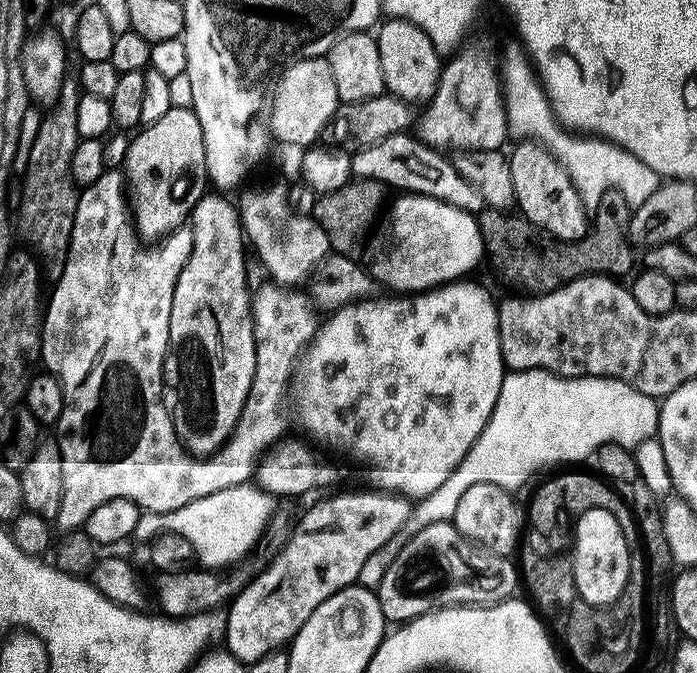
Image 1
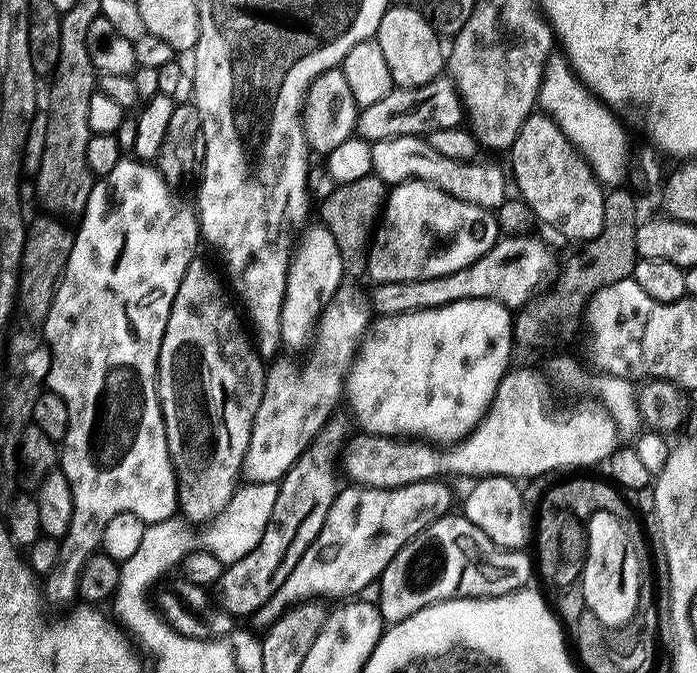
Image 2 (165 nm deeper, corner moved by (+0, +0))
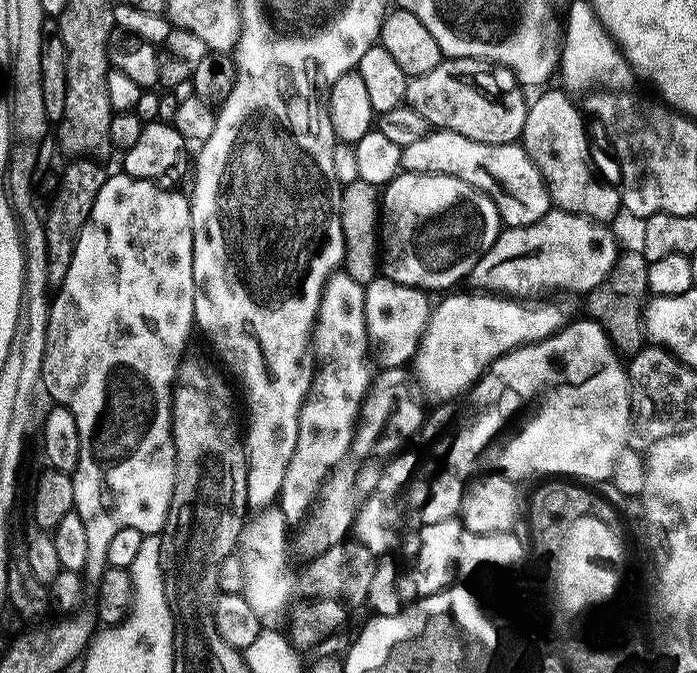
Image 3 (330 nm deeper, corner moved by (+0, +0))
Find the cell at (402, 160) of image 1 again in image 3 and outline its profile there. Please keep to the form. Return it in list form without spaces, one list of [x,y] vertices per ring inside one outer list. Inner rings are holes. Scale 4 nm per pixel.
[[[434,130],[426,138],[418,138],[418,142],[410,142],[410,146],[400,149],[400,166],[405,172],[429,172],[439,176],[456,176],[462,182],[474,186],[484,192],[494,202],[500,215],[501,225],[509,228],[521,228],[527,224],[538,222],[550,210],[548,187],[540,176],[538,166],[526,154],[523,143],[487,144],[474,142],[474,138],[466,138],[457,132]]]

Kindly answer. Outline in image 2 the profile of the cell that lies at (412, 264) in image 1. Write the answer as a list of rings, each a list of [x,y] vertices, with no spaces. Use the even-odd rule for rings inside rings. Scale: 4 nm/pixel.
[[[410,180],[407,184],[395,185],[387,193],[384,211],[373,235],[372,246],[368,250],[367,275],[373,276],[377,285],[386,282],[414,282],[422,278],[442,278],[442,274],[454,274],[454,270],[462,270],[482,258],[482,254],[489,252],[497,239],[496,217],[489,209],[462,202],[449,192],[443,192],[422,180]]]

